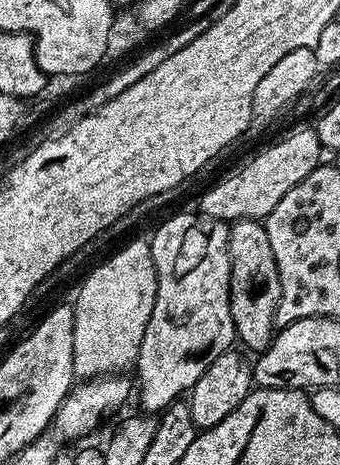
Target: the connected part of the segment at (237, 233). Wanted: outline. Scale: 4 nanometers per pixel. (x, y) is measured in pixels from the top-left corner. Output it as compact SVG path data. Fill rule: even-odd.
M237 220L230 225L227 241L231 259L231 313L235 339L252 354L264 352L277 332L275 311L281 296L281 282L269 234L259 220Z

